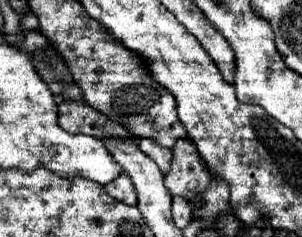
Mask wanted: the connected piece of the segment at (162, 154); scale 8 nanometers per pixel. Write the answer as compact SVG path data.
M139 140L139 148L159 166L159 170L161 170L164 175L168 173L173 158L171 149L161 148L161 146L157 146L155 142L151 142L151 140Z

